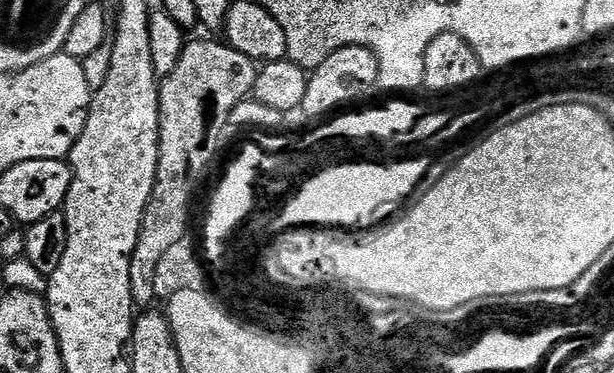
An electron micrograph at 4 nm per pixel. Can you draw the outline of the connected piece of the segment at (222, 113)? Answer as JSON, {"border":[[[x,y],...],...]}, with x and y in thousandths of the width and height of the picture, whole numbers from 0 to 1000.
{"border":[[[309,110],[300,126],[285,188],[261,223],[256,491],[236,560],[226,643],[213,697],[215,799],[225,828],[244,828],[244,818],[254,812],[256,713],[272,673],[306,630],[308,552],[318,499],[326,493],[334,453],[353,413],[353,389],[360,381],[360,357],[373,338],[376,300],[410,255],[420,196],[420,169],[365,110]]]}

